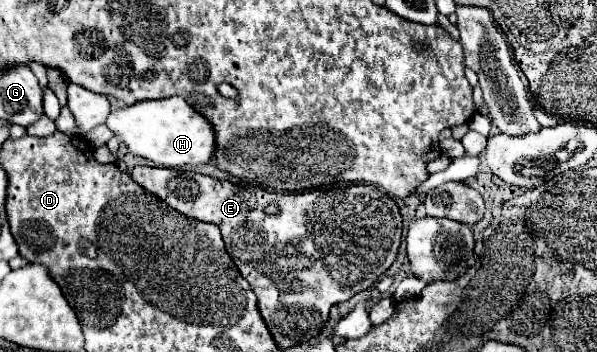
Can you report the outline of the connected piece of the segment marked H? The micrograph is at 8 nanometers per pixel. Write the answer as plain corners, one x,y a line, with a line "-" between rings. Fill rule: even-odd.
183,97
145,99
111,111
107,127
127,145
133,155
149,159
155,167
183,167
209,163
215,151
215,135
205,117
201,117

